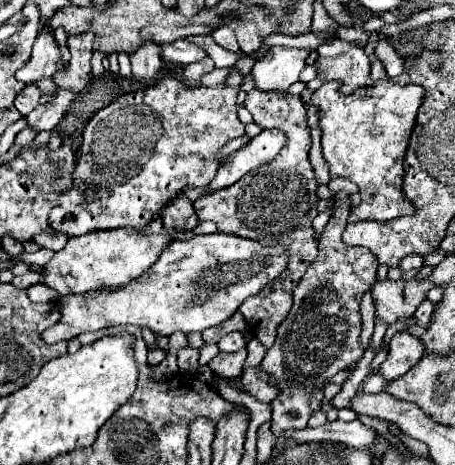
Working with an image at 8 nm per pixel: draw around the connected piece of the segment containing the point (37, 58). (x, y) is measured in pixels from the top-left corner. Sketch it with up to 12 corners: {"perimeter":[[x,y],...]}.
{"perimeter":[[44,27],[32,55],[16,71],[30,85],[52,77],[62,67],[58,41]]}

